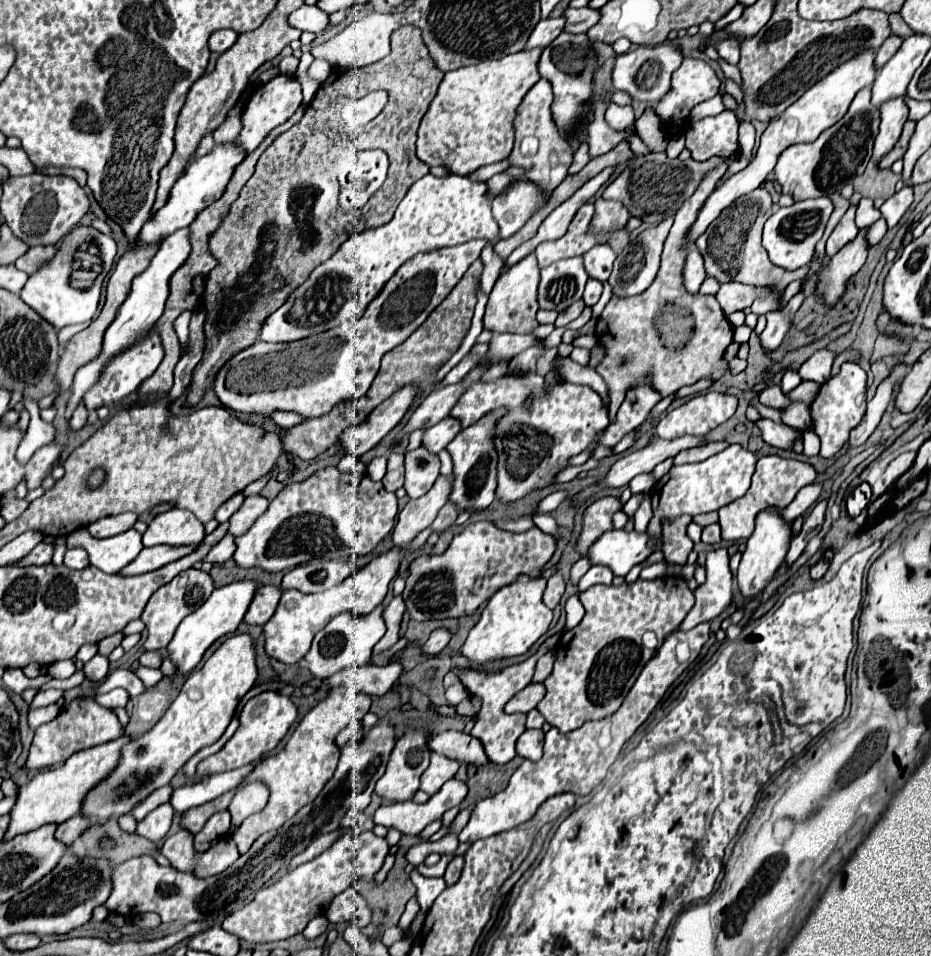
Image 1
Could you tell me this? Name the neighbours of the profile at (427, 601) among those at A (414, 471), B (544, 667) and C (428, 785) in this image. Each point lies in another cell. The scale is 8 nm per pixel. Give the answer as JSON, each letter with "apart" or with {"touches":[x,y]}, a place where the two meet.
{"A":"apart","B":"apart","C":"apart"}

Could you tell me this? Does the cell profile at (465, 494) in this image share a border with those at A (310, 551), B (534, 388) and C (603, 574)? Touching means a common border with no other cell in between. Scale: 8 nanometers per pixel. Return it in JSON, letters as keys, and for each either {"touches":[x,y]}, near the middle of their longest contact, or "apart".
{"A":"apart","B":{"touches":[493,442]},"C":"apart"}

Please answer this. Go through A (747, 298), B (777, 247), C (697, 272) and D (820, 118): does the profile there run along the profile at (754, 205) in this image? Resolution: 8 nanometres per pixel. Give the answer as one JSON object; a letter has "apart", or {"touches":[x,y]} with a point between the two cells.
{"A":{"touches":[751,285]},"B":{"touches":[767,252]},"C":{"touches":[702,258]},"D":{"touches":[722,210]}}

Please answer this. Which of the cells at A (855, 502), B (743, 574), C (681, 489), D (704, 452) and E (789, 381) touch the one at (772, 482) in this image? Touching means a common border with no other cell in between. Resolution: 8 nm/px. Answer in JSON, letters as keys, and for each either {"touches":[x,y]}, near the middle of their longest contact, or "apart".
{"A":"apart","B":{"touches":[758,515]},"C":{"touches":[746,491]},"D":"apart","E":"apart"}

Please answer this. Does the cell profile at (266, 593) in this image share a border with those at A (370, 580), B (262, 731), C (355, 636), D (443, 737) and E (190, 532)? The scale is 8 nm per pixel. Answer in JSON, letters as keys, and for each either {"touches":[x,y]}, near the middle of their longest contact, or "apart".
{"A":{"touches":[276,608]},"B":"apart","C":"apart","D":"apart","E":"apart"}

